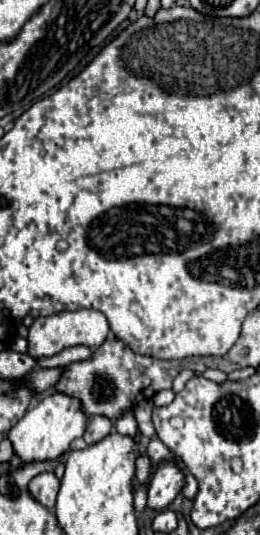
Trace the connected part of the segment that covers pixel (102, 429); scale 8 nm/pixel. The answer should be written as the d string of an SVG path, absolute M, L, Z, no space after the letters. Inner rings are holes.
M94 415L94 417L88 417L88 427L84 431L84 441L86 445L92 445L92 443L98 443L100 439L104 439L112 429L112 421L106 419L106 417L100 417L100 415Z

